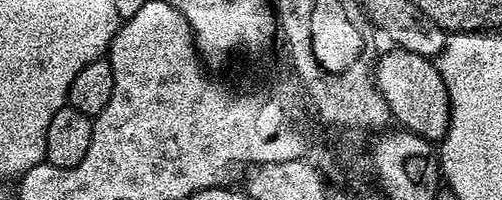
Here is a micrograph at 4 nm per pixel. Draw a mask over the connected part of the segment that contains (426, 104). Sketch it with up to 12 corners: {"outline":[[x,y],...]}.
{"outline":[[396,46],[376,57],[392,119],[439,142],[449,95],[436,63]]}

